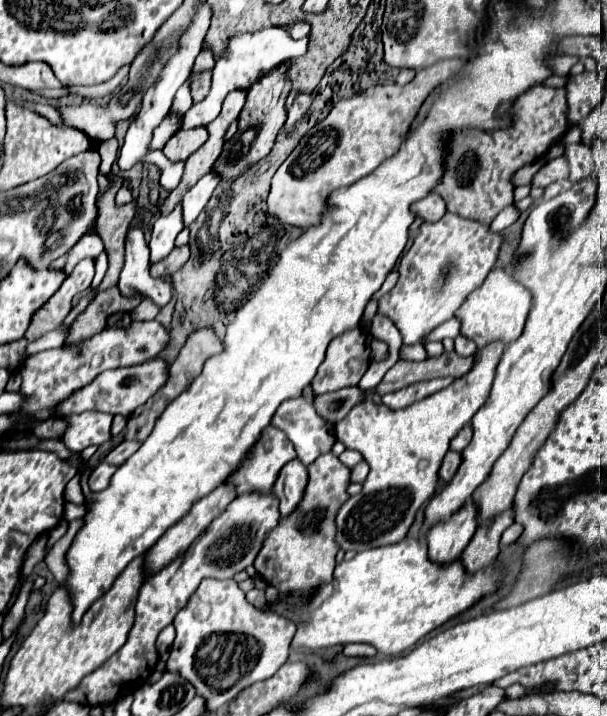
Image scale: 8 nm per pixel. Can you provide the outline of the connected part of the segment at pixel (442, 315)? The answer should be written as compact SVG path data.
M446 212L438 222L424 222L420 226L420 232L418 232L414 244L400 258L398 284L378 300L378 312L388 316L394 322L394 326L398 328L398 332L402 336L402 346L422 344L422 340L428 336L428 332L432 328L436 328L438 324L442 324L454 316L454 312L460 308L460 304L466 300L466 296L486 280L488 272L492 270L492 266L498 258L502 240L504 240L502 234L492 232L488 224L482 224L478 220L466 220L452 212Z

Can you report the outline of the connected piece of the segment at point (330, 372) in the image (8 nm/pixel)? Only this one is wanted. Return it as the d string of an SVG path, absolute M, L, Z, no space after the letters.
M354 328L346 336L330 342L326 360L318 368L311 387L315 395L333 392L347 386L356 386L370 364L368 332Z

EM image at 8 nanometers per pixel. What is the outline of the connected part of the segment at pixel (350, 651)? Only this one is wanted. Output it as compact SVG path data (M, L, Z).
M348 644L344 646L344 656L350 658L372 658L376 654L376 650L368 644Z

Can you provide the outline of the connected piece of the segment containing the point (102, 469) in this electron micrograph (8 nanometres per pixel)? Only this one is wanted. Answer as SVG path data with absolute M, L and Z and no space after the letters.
M108 462L98 464L98 466L92 470L90 480L88 480L92 492L100 492L100 490L104 490L104 488L110 484L110 478L112 478L112 474L114 474L116 470L118 470L118 468L112 466L112 464L108 464Z

